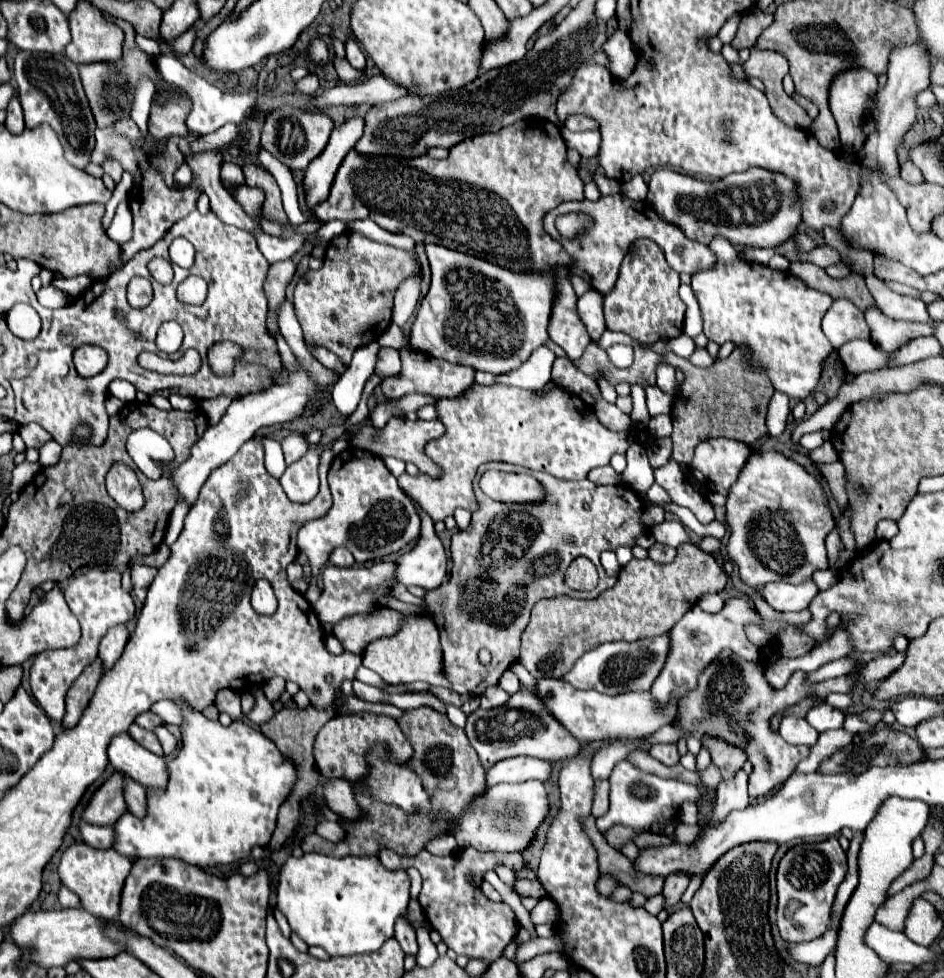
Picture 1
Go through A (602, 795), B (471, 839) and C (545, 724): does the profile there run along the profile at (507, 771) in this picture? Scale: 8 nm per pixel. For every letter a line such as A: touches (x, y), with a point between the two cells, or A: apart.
A: apart
B: touches (534, 779)
C: touches (519, 755)

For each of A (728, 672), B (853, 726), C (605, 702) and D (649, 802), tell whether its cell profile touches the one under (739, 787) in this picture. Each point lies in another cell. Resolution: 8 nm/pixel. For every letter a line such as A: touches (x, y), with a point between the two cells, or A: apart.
A: touches (747, 787)
B: apart
C: apart
D: touches (717, 789)

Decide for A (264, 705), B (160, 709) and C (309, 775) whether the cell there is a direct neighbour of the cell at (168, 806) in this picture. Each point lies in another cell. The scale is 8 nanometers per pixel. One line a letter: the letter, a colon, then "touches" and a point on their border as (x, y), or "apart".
A: touches (251, 722)
B: touches (179, 712)
C: touches (293, 783)

